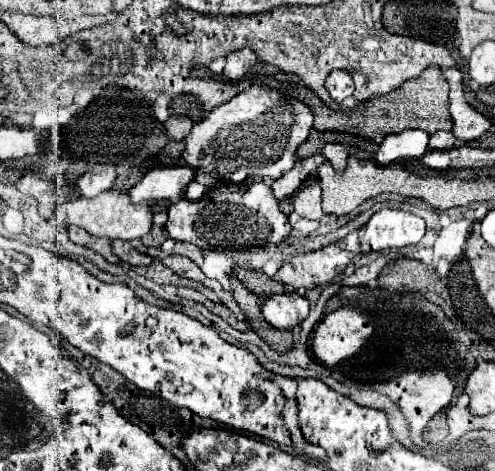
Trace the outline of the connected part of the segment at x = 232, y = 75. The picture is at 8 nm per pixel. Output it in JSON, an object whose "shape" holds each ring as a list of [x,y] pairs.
{"shape":[[[242,47],[242,49],[236,49],[232,53],[228,53],[226,57],[226,67],[224,67],[224,77],[232,79],[232,81],[238,81],[246,75],[246,71],[258,61],[256,53],[248,47]]]}

